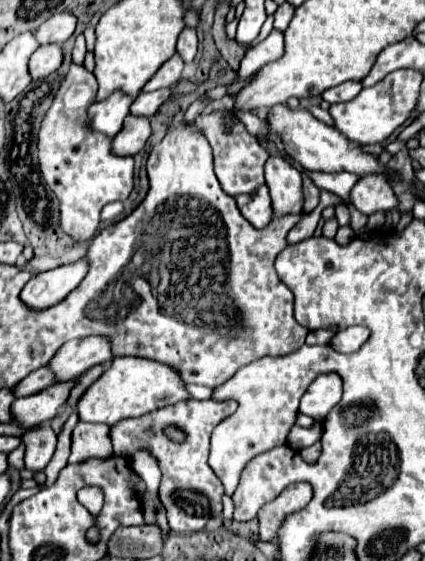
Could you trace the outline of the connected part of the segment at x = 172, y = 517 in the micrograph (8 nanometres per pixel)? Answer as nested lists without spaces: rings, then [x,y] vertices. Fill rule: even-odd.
[[[186,399],[182,403],[174,403],[170,407],[162,407],[158,411],[150,411],[138,419],[122,419],[112,431],[112,445],[116,455],[132,455],[138,449],[148,449],[160,463],[162,483],[160,483],[160,501],[166,509],[168,525],[176,533],[196,533],[204,529],[204,525],[222,513],[222,495],[224,487],[220,479],[208,465],[208,441],[212,429],[236,411],[236,401],[212,401],[212,399]],[[168,425],[178,425],[188,433],[184,443],[170,441],[162,431]]]

